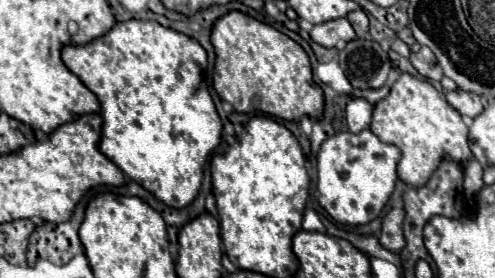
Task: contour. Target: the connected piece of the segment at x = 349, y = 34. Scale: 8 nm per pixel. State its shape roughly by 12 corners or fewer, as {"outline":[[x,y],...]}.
{"outline":[[346,18],[316,24],[310,36],[320,46],[354,40]]}

